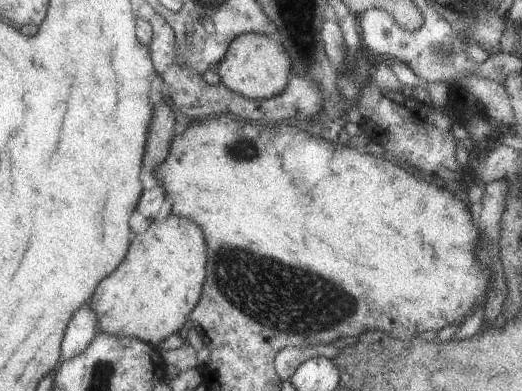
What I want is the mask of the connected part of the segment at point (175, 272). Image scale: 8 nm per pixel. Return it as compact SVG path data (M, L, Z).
M170 213L163 221L152 221L141 233L131 236L130 244L123 261L115 271L104 277L95 286L89 309L95 312L99 331L113 337L135 337L157 349L161 341L171 334L183 332L188 325L188 315L197 301L205 281L205 241L199 225L187 217Z

